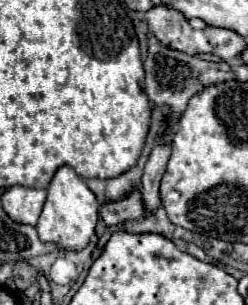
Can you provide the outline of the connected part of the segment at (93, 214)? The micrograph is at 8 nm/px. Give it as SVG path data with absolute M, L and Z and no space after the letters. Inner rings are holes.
M61 166L49 188L47 188L47 200L43 206L43 212L37 222L37 232L43 242L55 242L61 244L65 250L81 250L89 244L89 238L95 234L95 226L99 220L99 200L89 190L89 186L81 180L81 176L75 174L71 166Z

